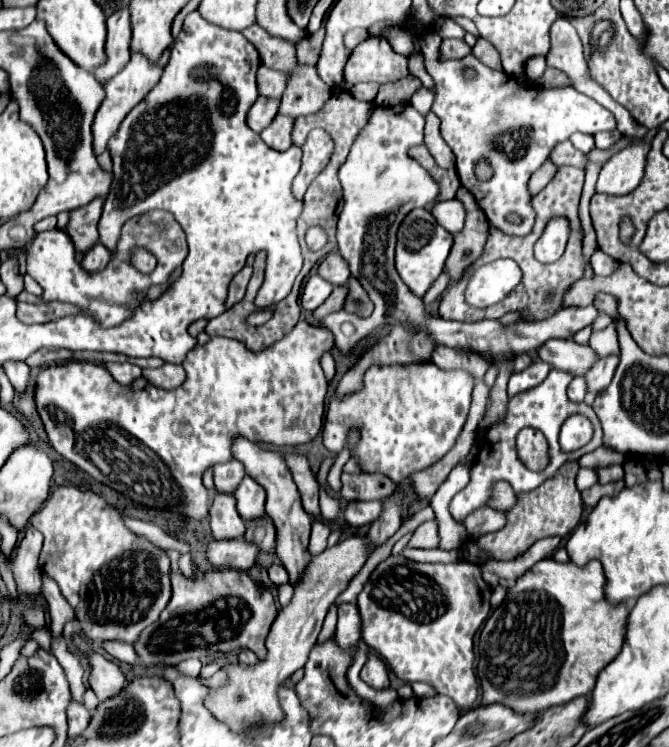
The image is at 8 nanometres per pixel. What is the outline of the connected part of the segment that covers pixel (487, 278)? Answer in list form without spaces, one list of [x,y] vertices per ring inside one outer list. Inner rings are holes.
[[[496,260],[478,268],[468,284],[466,300],[472,306],[486,308],[500,302],[520,282],[520,268],[512,260]]]

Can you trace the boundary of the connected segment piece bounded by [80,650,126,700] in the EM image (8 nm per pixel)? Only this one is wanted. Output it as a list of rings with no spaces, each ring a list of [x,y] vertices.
[[[80,650],[80,654],[88,660],[88,666],[90,666],[88,682],[100,700],[114,696],[116,692],[120,692],[120,688],[124,688],[126,676],[120,672],[120,668],[114,662],[106,660],[102,654],[94,650],[88,650],[88,652]]]

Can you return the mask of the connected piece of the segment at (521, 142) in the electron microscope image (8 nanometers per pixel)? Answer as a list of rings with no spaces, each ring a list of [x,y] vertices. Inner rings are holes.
[[[426,32],[418,38],[420,44],[420,52],[426,58],[426,70],[428,74],[434,78],[436,82],[436,98],[432,104],[432,112],[438,114],[438,118],[442,120],[442,136],[446,140],[446,144],[452,148],[454,156],[456,156],[456,172],[458,178],[462,182],[462,186],[466,190],[472,192],[472,196],[476,198],[476,204],[484,210],[488,222],[498,228],[500,232],[508,234],[508,236],[526,236],[532,232],[534,226],[534,218],[536,212],[530,206],[532,194],[528,192],[528,180],[532,176],[534,170],[538,170],[542,166],[542,162],[550,156],[552,148],[558,142],[568,140],[570,134],[574,132],[582,132],[582,134],[596,134],[596,132],[604,132],[604,130],[614,130],[616,128],[616,120],[612,116],[612,112],[608,112],[606,108],[602,108],[600,104],[596,104],[592,98],[580,94],[574,88],[558,88],[558,90],[542,90],[536,84],[530,84],[526,88],[518,88],[518,82],[504,74],[504,72],[496,72],[488,66],[484,66],[480,60],[476,60],[472,54],[464,60],[446,60],[440,62],[438,60],[438,48],[440,48],[440,36],[438,32]],[[464,68],[472,68],[476,72],[476,76],[472,80],[464,78]],[[486,158],[490,160],[492,168],[494,168],[494,176],[486,182],[480,182],[474,176],[474,164]],[[516,212],[522,216],[522,224],[510,224],[506,222],[506,214]]]

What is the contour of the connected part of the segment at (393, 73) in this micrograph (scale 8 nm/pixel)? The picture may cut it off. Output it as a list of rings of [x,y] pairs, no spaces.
[[[366,38],[358,44],[344,68],[344,82],[396,82],[408,76],[408,58],[396,54],[384,38]]]

